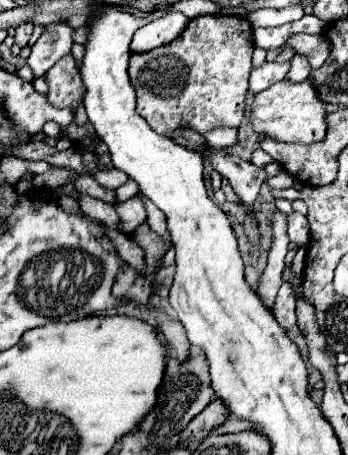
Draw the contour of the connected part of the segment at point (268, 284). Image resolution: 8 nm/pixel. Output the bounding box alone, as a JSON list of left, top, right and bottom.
[256,211,288,311]

